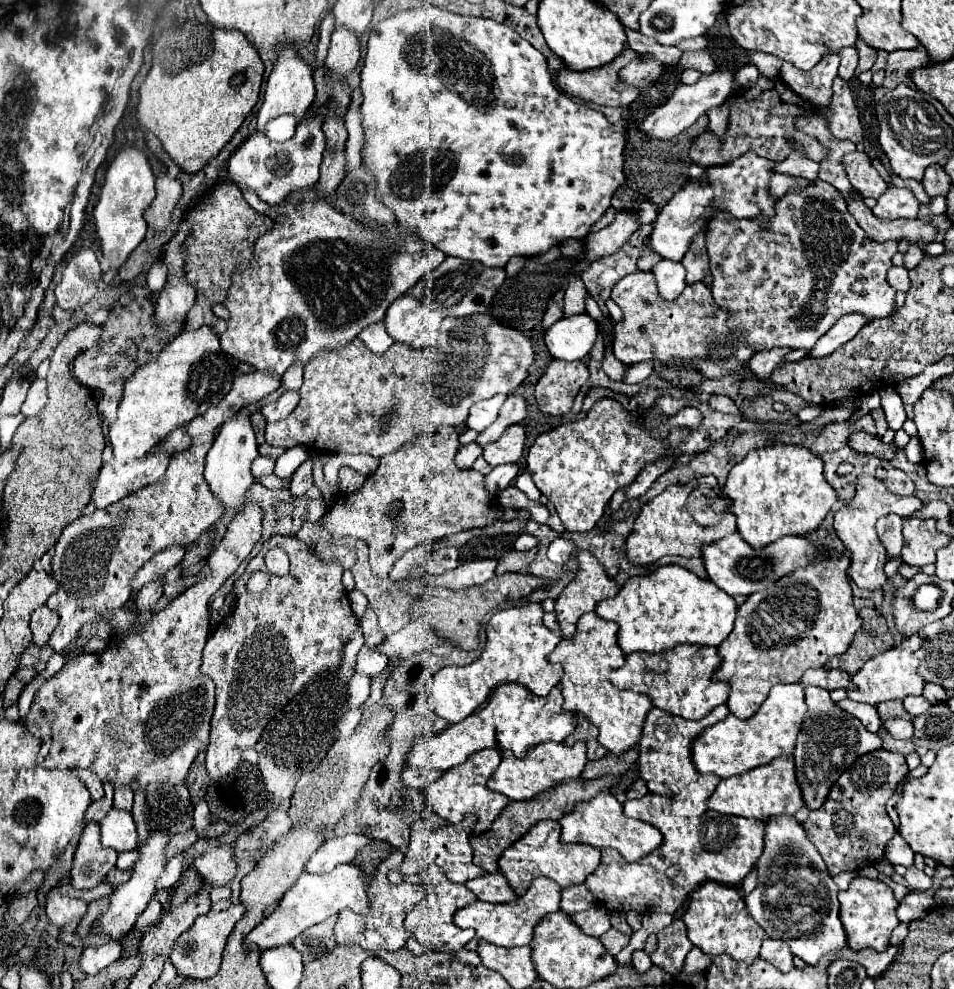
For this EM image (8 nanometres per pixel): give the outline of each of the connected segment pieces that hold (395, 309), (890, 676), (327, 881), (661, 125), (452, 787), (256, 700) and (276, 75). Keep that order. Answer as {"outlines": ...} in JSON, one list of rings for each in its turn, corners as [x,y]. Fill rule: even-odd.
{"outlines":[[[[402,295],[388,307],[384,323],[394,341],[406,343],[414,349],[424,349],[438,343],[442,319],[444,315],[434,311],[434,307],[426,307],[426,303]]],[[[912,635],[912,637],[904,639],[904,643],[866,661],[866,665],[852,677],[852,683],[856,685],[856,689],[850,689],[848,697],[852,701],[876,705],[880,701],[894,701],[894,699],[904,699],[908,695],[922,695],[924,679],[918,675],[918,659],[914,657],[914,651],[918,647],[920,647],[920,637]]],[[[344,863],[338,865],[332,873],[324,873],[324,875],[312,875],[304,871],[298,877],[298,881],[288,889],[288,893],[282,897],[280,905],[246,935],[244,945],[246,949],[258,949],[258,951],[290,945],[294,937],[298,937],[304,929],[332,915],[338,915],[342,909],[352,909],[354,913],[368,913],[368,897],[362,885],[360,869],[352,863]]],[[[716,69],[710,75],[702,75],[694,85],[678,85],[674,95],[660,107],[656,107],[640,125],[644,133],[656,139],[672,139],[688,129],[700,115],[710,111],[712,107],[720,107],[732,93],[734,93],[734,79],[736,73],[730,69]]],[[[480,749],[476,753],[472,753],[462,765],[456,765],[454,769],[444,771],[444,775],[436,781],[432,781],[424,795],[428,805],[448,823],[458,823],[462,821],[466,815],[476,815],[476,827],[474,833],[486,833],[490,829],[490,825],[494,823],[494,819],[502,813],[502,809],[508,805],[510,799],[506,799],[506,795],[490,791],[486,781],[492,775],[492,771],[498,767],[500,763],[500,751],[498,749]]],[[[274,535],[274,537],[270,537],[270,539],[268,539],[268,541],[266,541],[266,543],[262,545],[262,551],[260,551],[260,553],[258,553],[258,555],[256,555],[254,559],[250,559],[250,563],[248,563],[248,567],[246,567],[246,571],[244,571],[244,573],[242,573],[242,575],[240,575],[240,577],[236,579],[236,583],[234,583],[234,585],[236,585],[236,591],[238,591],[238,601],[236,601],[236,607],[234,607],[234,611],[232,611],[232,613],[228,615],[228,617],[224,617],[224,619],[222,619],[222,621],[218,623],[218,627],[216,627],[216,631],[214,631],[214,635],[210,635],[210,637],[208,637],[208,643],[206,643],[206,647],[204,647],[204,655],[202,655],[202,671],[204,671],[204,673],[206,673],[206,675],[208,675],[208,677],[210,677],[210,679],[212,679],[214,683],[216,683],[216,709],[214,709],[214,715],[212,715],[212,723],[210,723],[210,745],[208,745],[208,749],[206,749],[206,771],[208,771],[208,775],[210,775],[210,781],[212,781],[212,783],[218,783],[218,781],[222,781],[222,779],[224,779],[224,777],[228,777],[228,775],[230,775],[232,771],[236,771],[236,769],[238,769],[238,765],[240,765],[240,763],[244,761],[244,759],[242,759],[242,753],[244,753],[246,749],[252,749],[252,747],[254,747],[254,745],[258,743],[258,739],[260,739],[260,735],[262,735],[262,731],[264,731],[264,727],[268,725],[268,721],[270,721],[270,719],[272,719],[272,717],[274,717],[276,713],[278,713],[276,717],[280,717],[280,715],[282,715],[282,711],[284,711],[284,708],[282,709],[282,707],[284,707],[284,705],[286,704],[288,705],[288,701],[290,701],[290,699],[292,699],[292,697],[294,697],[294,695],[296,695],[296,693],[298,693],[298,691],[302,689],[302,685],[304,685],[304,683],[307,683],[303,686],[303,687],[306,687],[306,685],[310,683],[308,682],[310,681],[310,679],[313,679],[311,681],[314,681],[314,677],[318,675],[318,671],[320,671],[320,669],[335,669],[334,671],[339,671],[340,667],[342,666],[342,663],[345,663],[345,675],[338,675],[338,677],[340,677],[340,679],[338,679],[338,683],[340,683],[340,685],[342,685],[342,683],[346,683],[346,691],[347,691],[347,684],[352,678],[353,674],[355,673],[356,657],[360,649],[364,645],[364,637],[362,633],[362,628],[360,626],[358,628],[359,618],[354,617],[354,613],[352,613],[352,609],[350,609],[351,605],[350,603],[348,603],[348,593],[346,593],[346,589],[344,589],[344,585],[342,585],[342,571],[344,571],[344,567],[342,567],[342,565],[338,563],[338,561],[332,561],[332,563],[328,563],[328,561],[324,561],[324,559],[320,559],[320,557],[316,555],[316,551],[312,551],[312,549],[310,549],[310,547],[308,547],[308,545],[304,543],[304,541],[298,541],[298,543],[292,543],[292,545],[294,545],[294,547],[292,547],[292,555],[290,555],[290,551],[288,551],[288,547],[282,547],[282,535]],[[272,547],[282,547],[282,549],[286,551],[286,555],[290,557],[290,573],[288,573],[286,577],[274,577],[274,575],[270,575],[270,583],[268,583],[268,587],[266,587],[266,589],[264,589],[262,593],[258,593],[258,595],[252,595],[252,593],[248,593],[248,591],[246,591],[246,581],[250,579],[250,575],[252,575],[252,573],[256,573],[256,571],[266,571],[266,565],[264,565],[264,557],[266,557],[266,553],[268,553],[268,551],[270,551]],[[354,631],[356,631],[355,633],[358,633],[358,631],[360,631],[360,635],[362,635],[362,645],[358,645],[358,647],[348,647],[348,643],[350,643],[350,637],[352,637],[352,633],[354,633]]],[[[290,45],[290,47],[282,47],[276,63],[274,63],[274,69],[268,77],[268,83],[266,83],[266,95],[264,95],[264,103],[258,111],[258,131],[264,131],[264,125],[268,123],[268,119],[272,117],[280,117],[280,115],[294,115],[296,119],[302,119],[310,105],[314,101],[314,79],[312,79],[312,69],[298,57],[296,49]]]]}

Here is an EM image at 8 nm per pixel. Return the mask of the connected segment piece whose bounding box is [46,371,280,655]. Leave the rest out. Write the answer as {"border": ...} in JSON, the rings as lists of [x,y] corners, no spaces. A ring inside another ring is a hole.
{"border":[[[262,371],[246,375],[238,373],[230,393],[218,405],[210,407],[204,415],[194,417],[186,425],[192,437],[192,447],[172,455],[162,479],[130,493],[106,509],[96,509],[90,515],[82,515],[62,531],[56,543],[56,555],[52,559],[58,591],[52,593],[46,601],[46,605],[60,615],[60,623],[48,641],[56,653],[68,653],[68,647],[76,641],[84,623],[92,623],[92,619],[104,617],[128,601],[130,579],[150,557],[167,547],[188,546],[202,535],[202,531],[206,531],[222,517],[224,507],[214,497],[214,493],[210,493],[204,479],[204,461],[208,449],[214,443],[216,429],[242,405],[256,403],[278,387],[278,375],[266,375]]]}

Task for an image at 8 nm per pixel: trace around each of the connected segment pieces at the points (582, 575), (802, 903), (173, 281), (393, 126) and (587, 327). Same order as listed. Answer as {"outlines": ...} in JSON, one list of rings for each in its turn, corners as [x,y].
{"outlines":[[[[578,551],[576,553],[576,559],[580,563],[580,571],[576,575],[576,579],[560,593],[560,597],[556,599],[556,617],[558,617],[558,625],[560,625],[560,633],[562,637],[574,637],[576,633],[576,623],[578,619],[584,615],[584,613],[590,613],[594,611],[596,603],[600,603],[602,599],[608,599],[608,597],[614,597],[618,593],[618,585],[614,583],[614,579],[610,579],[602,567],[602,563],[592,557],[588,551]]],[[[778,815],[766,823],[766,837],[764,837],[764,853],[758,859],[758,887],[744,897],[746,909],[750,917],[766,931],[770,939],[778,939],[788,943],[790,951],[804,959],[808,965],[816,965],[822,957],[832,955],[836,957],[840,951],[850,949],[846,945],[846,931],[840,921],[840,905],[838,905],[838,887],[828,875],[828,869],[814,849],[814,845],[806,839],[802,823],[796,821],[792,815]]],[[[168,277],[166,287],[160,291],[156,301],[156,315],[160,323],[170,323],[174,319],[182,321],[190,307],[194,305],[196,293],[186,277]]],[[[434,5],[420,9],[400,11],[378,25],[374,25],[368,39],[368,53],[364,59],[364,69],[360,73],[362,89],[362,127],[366,143],[362,149],[364,165],[376,177],[376,197],[396,213],[396,219],[408,231],[418,233],[426,243],[440,249],[444,255],[480,261],[488,267],[504,267],[510,257],[524,255],[534,257],[546,253],[550,247],[558,245],[562,239],[582,239],[588,235],[590,227],[604,215],[610,207],[614,191],[624,183],[622,173],[622,151],[626,139],[618,133],[604,117],[604,113],[574,101],[562,89],[556,87],[544,55],[522,39],[516,31],[500,25],[492,19],[464,17],[450,11],[442,11]]],[[[572,315],[558,319],[552,327],[546,329],[544,341],[552,357],[564,361],[584,359],[598,335],[598,323],[588,315]]]]}

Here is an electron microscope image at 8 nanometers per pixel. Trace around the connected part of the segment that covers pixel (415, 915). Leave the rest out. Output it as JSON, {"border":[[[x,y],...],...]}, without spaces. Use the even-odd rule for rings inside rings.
{"border":[[[438,867],[424,869],[424,885],[426,885],[426,891],[428,891],[426,897],[404,919],[404,927],[412,933],[412,937],[408,939],[406,947],[415,955],[424,953],[424,948],[421,945],[432,947],[434,951],[458,951],[458,949],[462,949],[470,939],[474,939],[476,931],[456,927],[452,917],[460,907],[474,903],[476,895],[470,889],[466,889],[464,885],[448,881],[446,875]]]}

